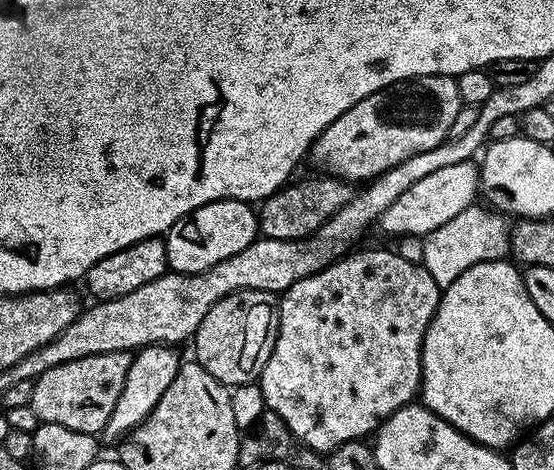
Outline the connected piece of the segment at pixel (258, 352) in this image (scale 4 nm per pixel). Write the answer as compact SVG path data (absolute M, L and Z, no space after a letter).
M239 291L214 305L206 317L202 317L202 325L198 325L194 336L196 343L195 362L200 363L218 382L229 389L245 387L248 383L256 383L262 369L266 369L266 361L270 361L270 353L276 344L280 328L280 301L271 291Z

